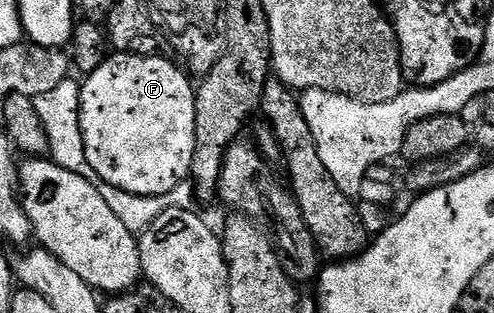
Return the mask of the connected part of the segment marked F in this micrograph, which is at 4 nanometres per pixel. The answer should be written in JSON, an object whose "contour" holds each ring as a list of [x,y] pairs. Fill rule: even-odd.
{"contour":[[[111,54],[81,81],[80,130],[88,163],[102,184],[137,196],[163,196],[187,183],[190,174],[192,154],[196,150],[196,88],[193,83],[190,85],[191,77],[172,61],[146,55]]]}

